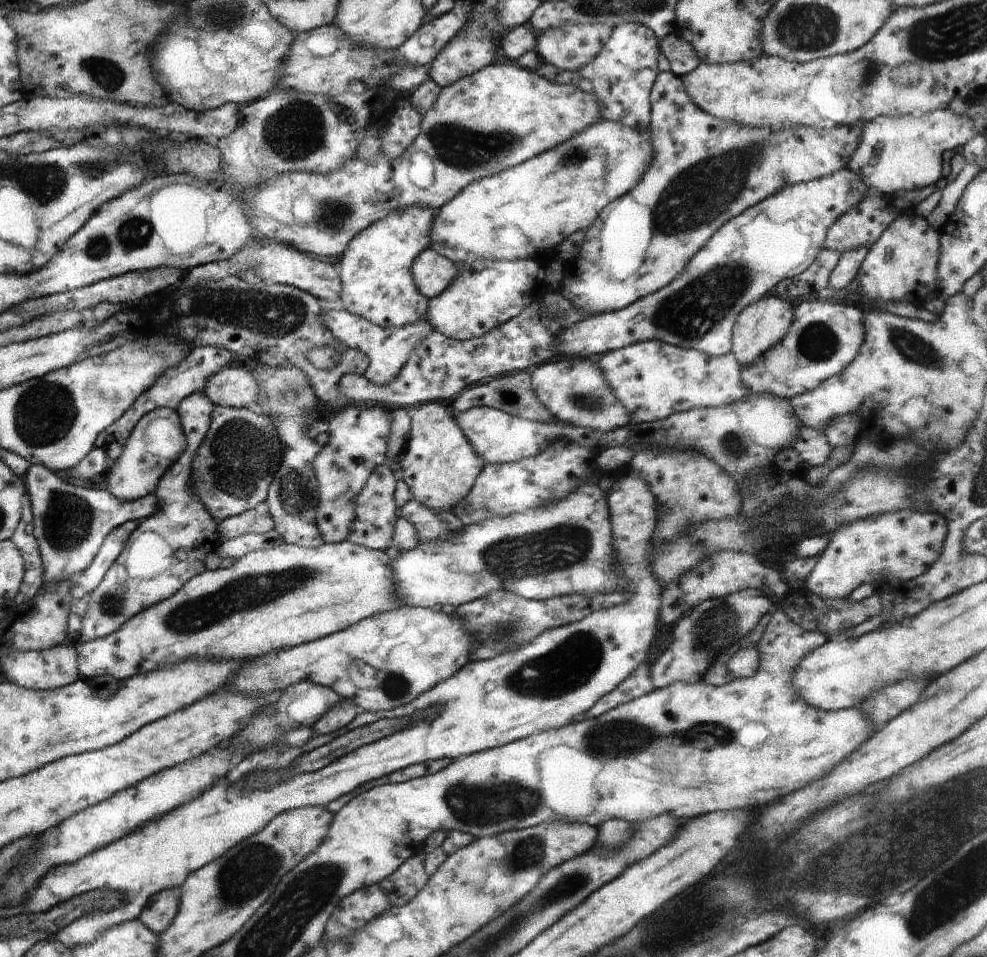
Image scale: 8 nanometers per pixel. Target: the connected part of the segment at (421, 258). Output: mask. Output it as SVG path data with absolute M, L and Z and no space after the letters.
M428 247L416 256L410 272L416 290L427 299L437 297L457 275L457 264Z

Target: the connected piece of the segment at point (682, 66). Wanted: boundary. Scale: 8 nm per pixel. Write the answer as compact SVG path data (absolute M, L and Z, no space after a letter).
M674 32L663 38L660 50L670 63L670 71L680 78L685 77L701 63L692 45L676 36Z

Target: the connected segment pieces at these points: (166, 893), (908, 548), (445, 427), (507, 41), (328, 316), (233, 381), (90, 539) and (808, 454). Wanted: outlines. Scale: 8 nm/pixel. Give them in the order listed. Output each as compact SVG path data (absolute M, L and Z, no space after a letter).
M181 887L162 890L142 909L138 920L157 935L163 933L177 915L181 899Z
M896 509L895 511L890 511L888 513L880 513L874 516L869 516L863 519L858 519L857 521L852 521L849 523L844 523L838 530L834 530L834 534L831 535L830 542L828 546L819 554L817 563L814 565L812 572L808 575L804 586L806 590L817 594L819 597L827 599L848 599L850 593L858 588L861 584L874 582L884 582L890 589L895 589L898 585L908 582L917 576L923 574L939 559L942 552L942 545L945 543L945 538L947 535L947 520L941 516L940 513L923 513L922 511L914 509Z
M432 401L409 407L409 415L411 416L411 431L407 451L402 456L399 465L404 470L403 481L409 486L413 498L435 515L451 511L470 492L485 462L474 452L472 445L455 421L451 408Z
M530 23L516 25L499 40L499 48L506 59L518 60L522 54L537 50L537 33Z
M327 310L321 314L321 320L324 326L332 332L335 338L351 347L358 347L364 354L368 355L370 364L365 372L365 378L376 386L386 386L393 381L400 372L400 369L406 364L411 352L419 346L420 343L431 335L435 328L430 321L418 321L397 329L387 329L373 325L360 315L342 310Z
M226 365L213 374L204 385L203 393L215 404L225 407L248 407L261 401L261 389L252 371Z
M41 464L30 465L30 469L25 476L33 512L33 533L39 544L45 572L45 585L58 581L68 581L70 577L84 572L94 560L102 541L114 527L128 521L141 521L154 514L157 509L157 498L154 493L135 501L122 502L108 489L94 490L94 488L72 486L72 484L68 484L68 481L64 482L62 478L58 478L58 474L50 472L49 467Z
M802 426L792 448L799 454L801 462L811 467L820 466L830 458L833 446L826 440L822 431Z

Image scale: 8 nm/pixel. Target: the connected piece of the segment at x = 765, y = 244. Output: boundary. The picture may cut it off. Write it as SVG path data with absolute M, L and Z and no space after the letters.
M848 166L827 177L785 186L776 194L725 222L668 286L629 304L626 308L604 311L565 328L563 333L555 338L555 347L559 348L562 358L584 358L594 354L603 355L608 351L654 339L685 349L696 349L708 357L721 357L731 351L733 326L742 310L765 296L768 290L774 293L776 284L781 280L794 278L804 272L824 248L827 230L843 214L858 206L868 192L882 196L869 190L862 182L862 177Z

